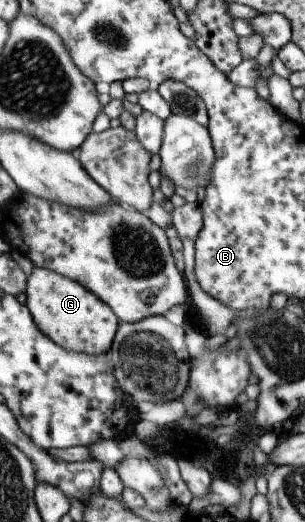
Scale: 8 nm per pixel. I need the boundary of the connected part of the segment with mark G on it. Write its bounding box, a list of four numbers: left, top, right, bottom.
[25,266,121,356]

